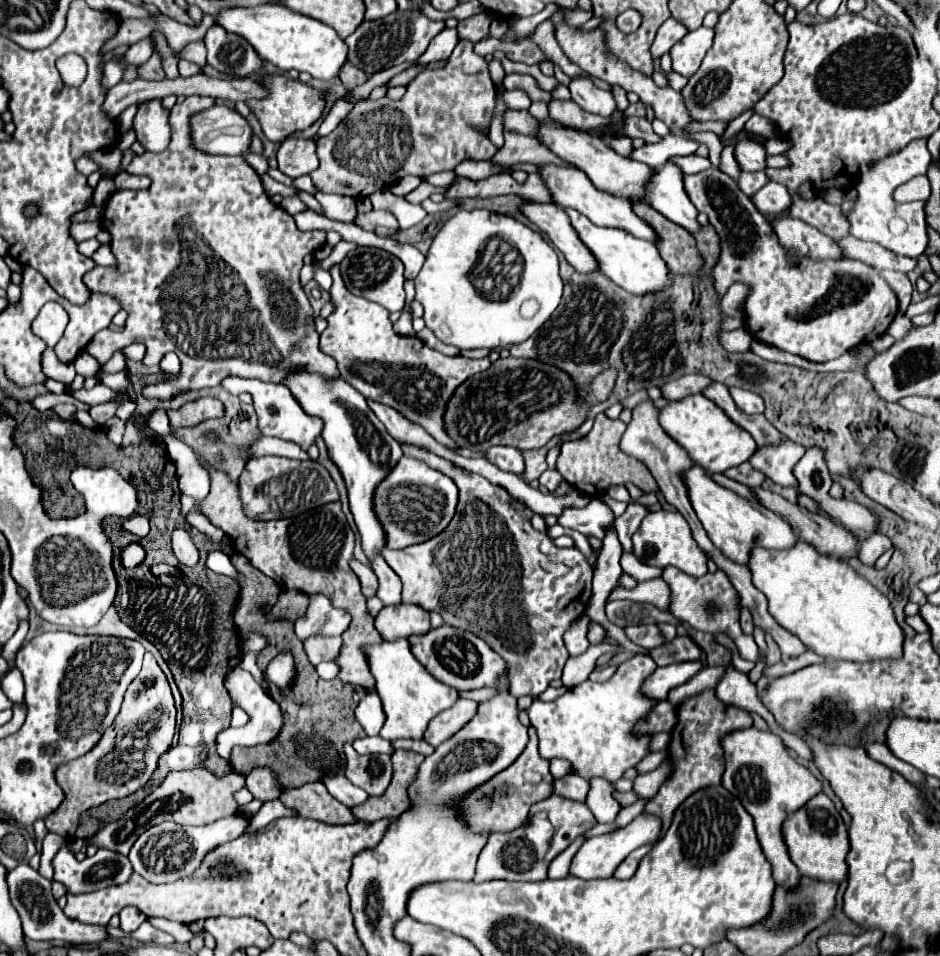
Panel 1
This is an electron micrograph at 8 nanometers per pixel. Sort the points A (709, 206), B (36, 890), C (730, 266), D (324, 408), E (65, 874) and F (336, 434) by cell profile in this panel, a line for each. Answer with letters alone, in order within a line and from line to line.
A C
B
D F
E

